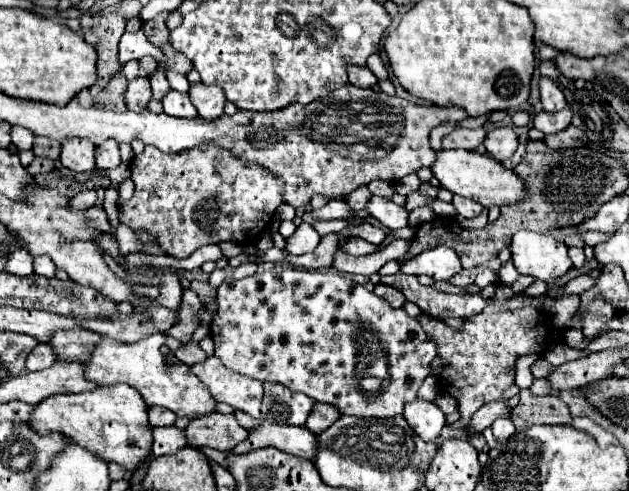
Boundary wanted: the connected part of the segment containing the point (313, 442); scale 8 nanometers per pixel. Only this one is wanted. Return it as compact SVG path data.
M263 423L259 429L253 429L251 435L233 447L233 453L249 453L261 447L277 447L285 453L315 459L317 451L317 435L311 433L307 427L291 427L291 425L275 425Z

